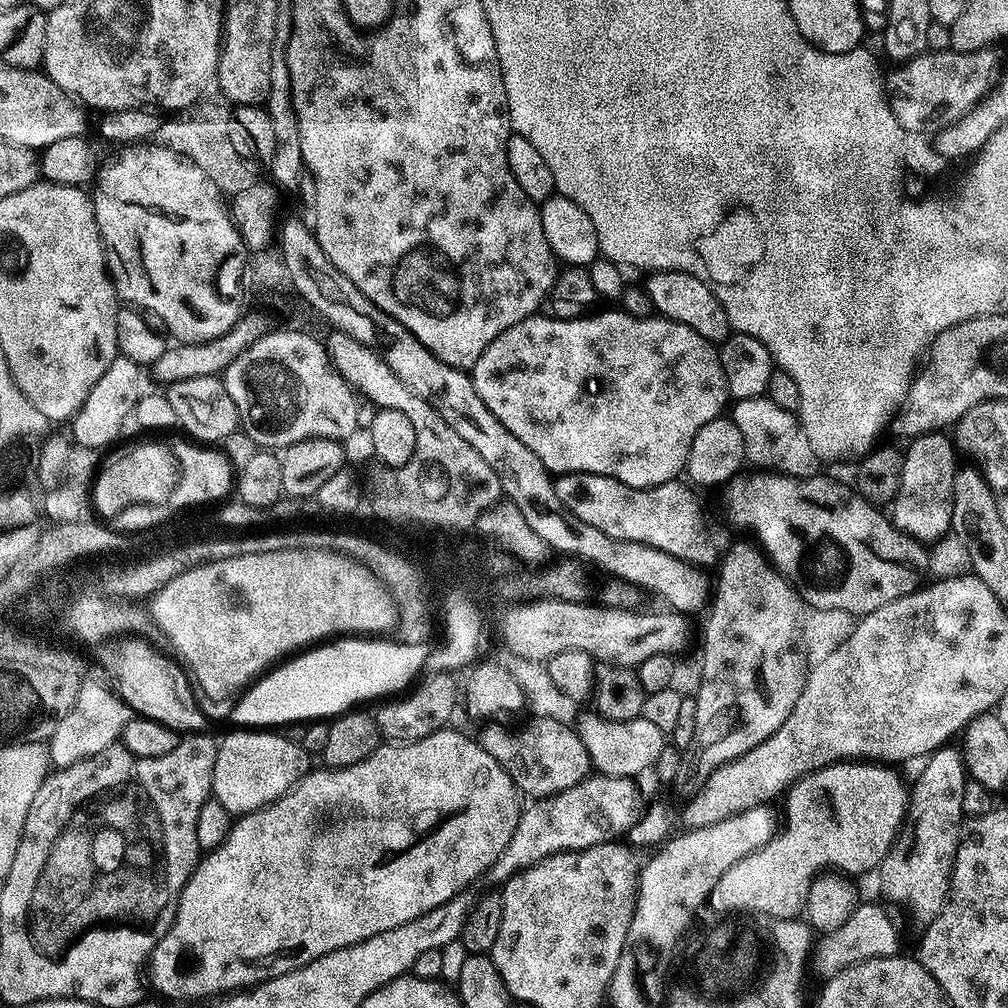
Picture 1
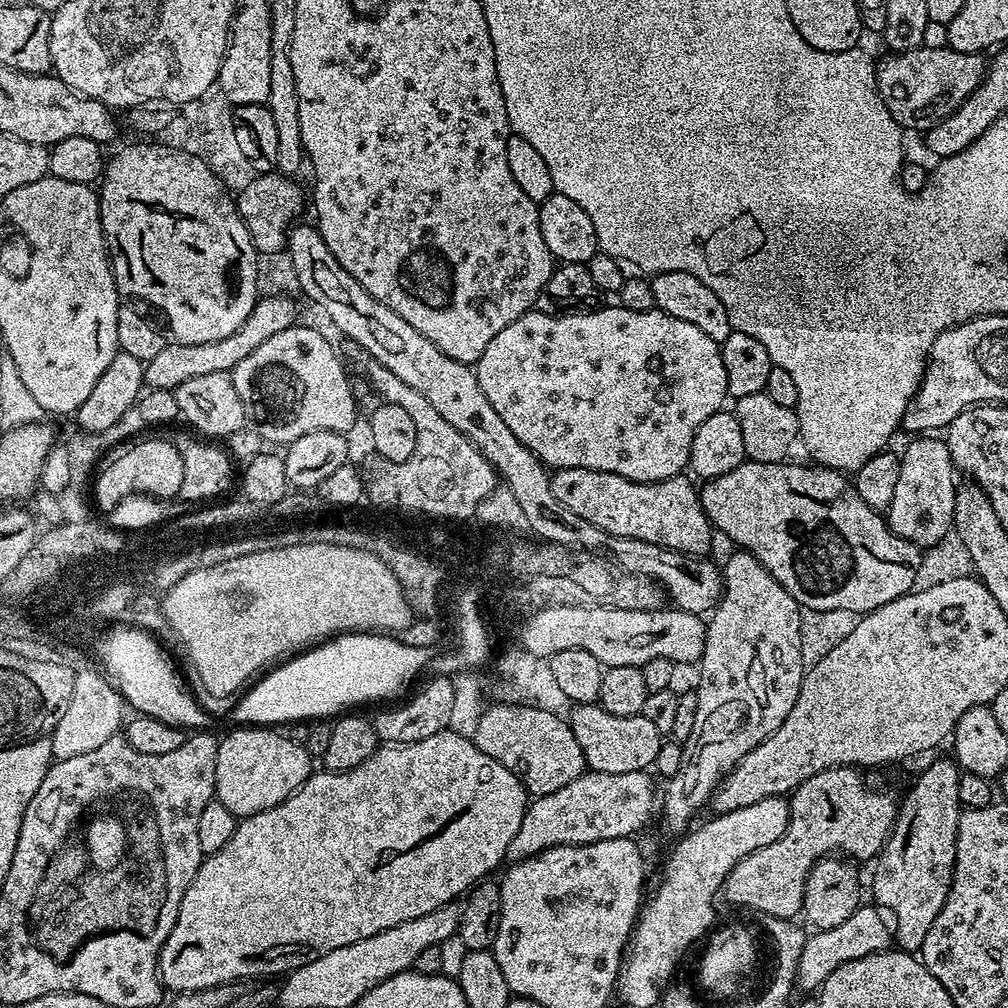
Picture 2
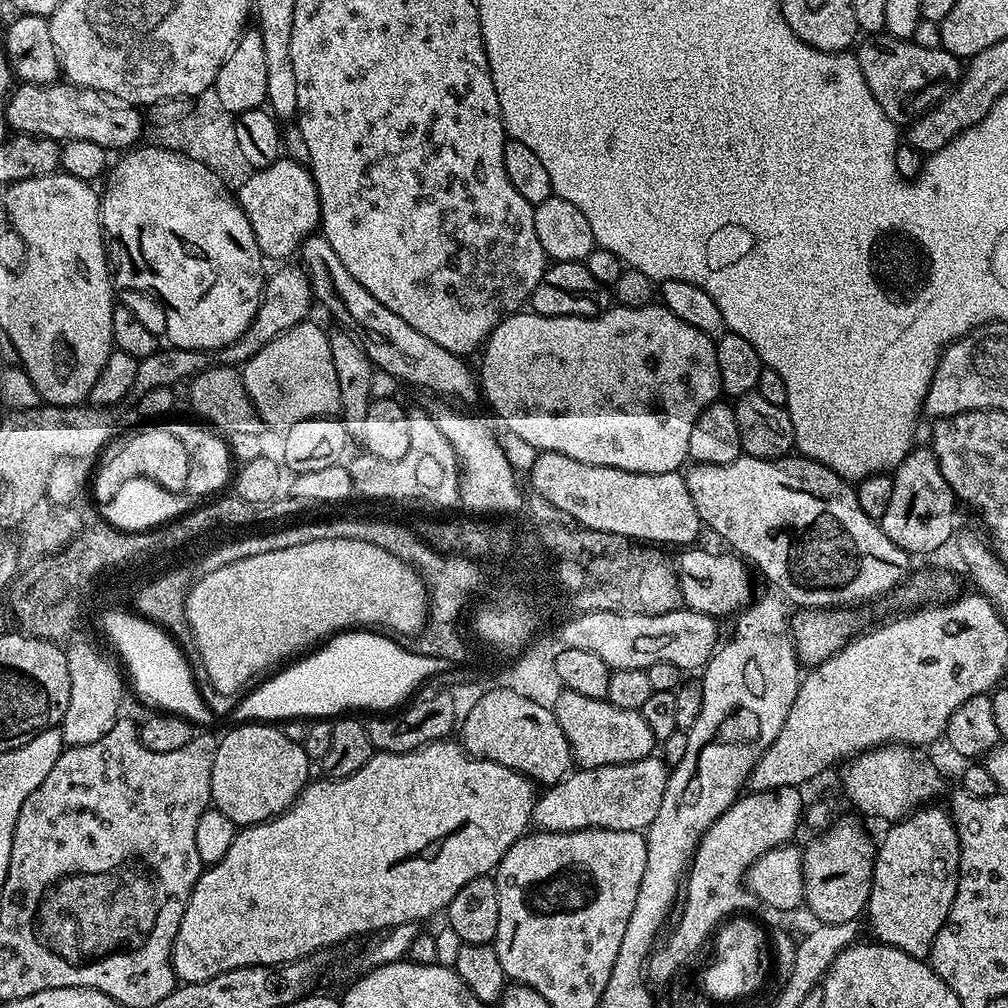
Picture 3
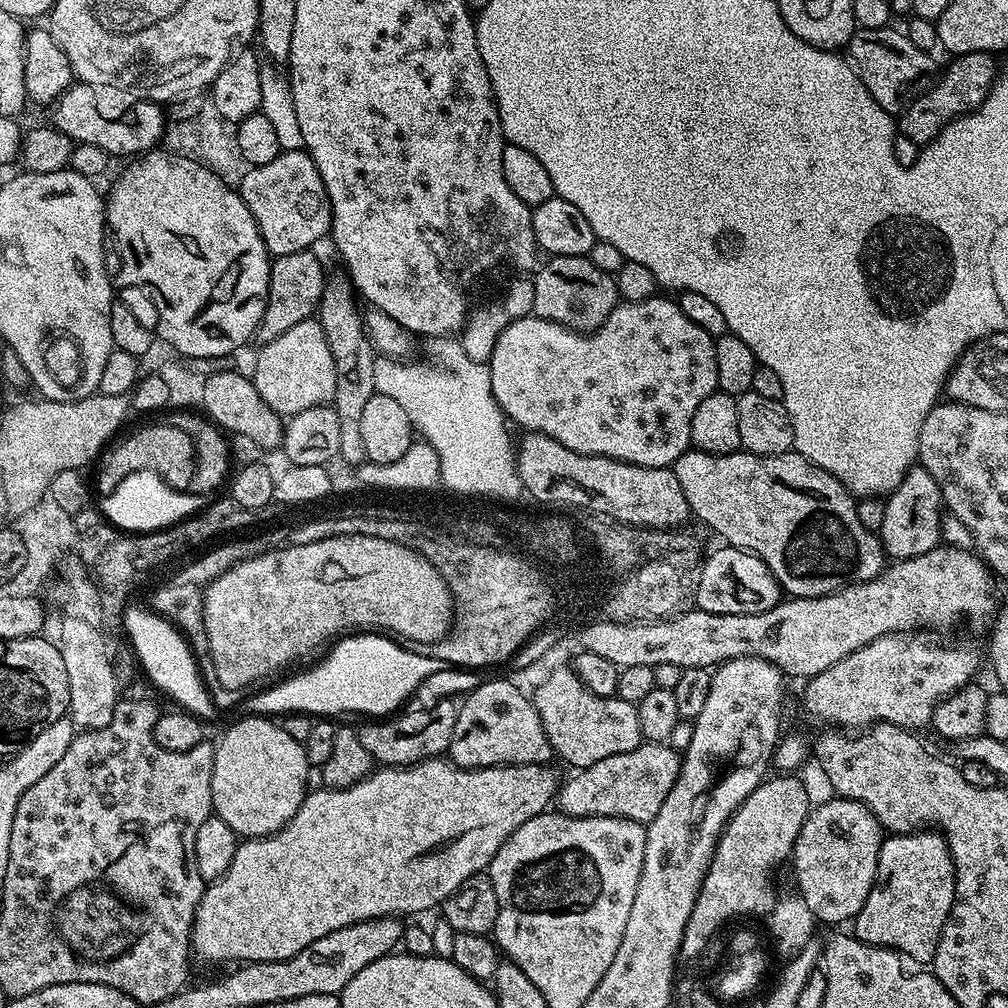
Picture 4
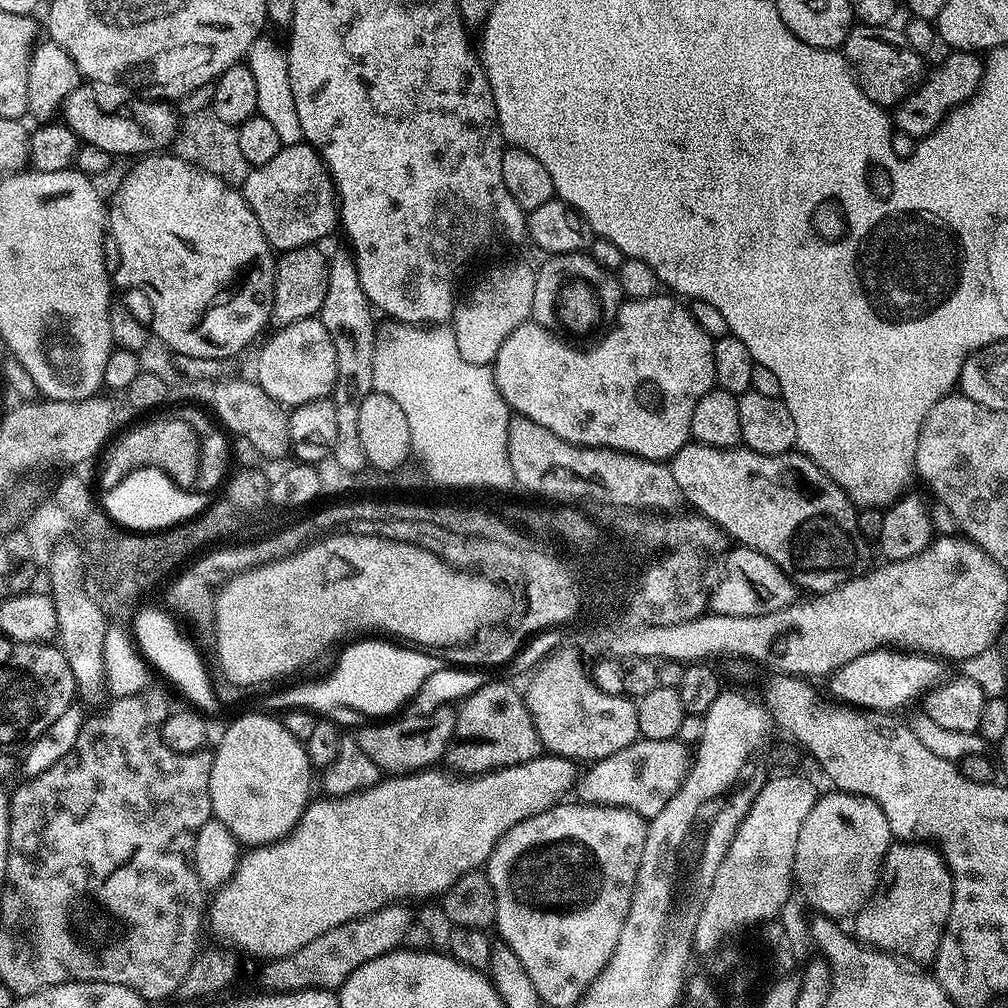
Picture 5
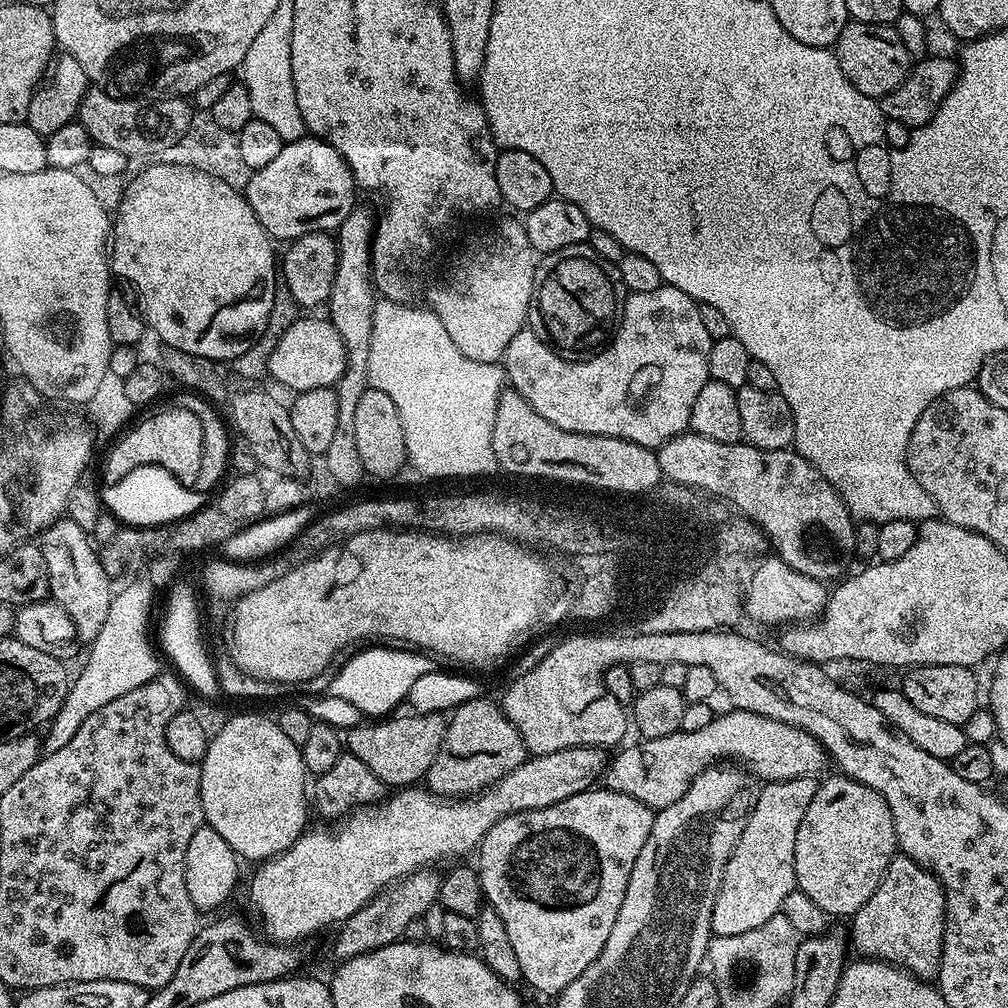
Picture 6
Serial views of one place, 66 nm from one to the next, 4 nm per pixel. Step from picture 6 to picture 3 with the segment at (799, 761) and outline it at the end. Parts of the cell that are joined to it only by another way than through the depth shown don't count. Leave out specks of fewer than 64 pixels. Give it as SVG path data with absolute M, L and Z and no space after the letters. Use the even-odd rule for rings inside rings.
M656 754L638 762L580 768L537 795L536 809L532 811L535 827L546 832L577 832L587 828L646 830L658 815L658 806L662 806L669 771L669 765Z

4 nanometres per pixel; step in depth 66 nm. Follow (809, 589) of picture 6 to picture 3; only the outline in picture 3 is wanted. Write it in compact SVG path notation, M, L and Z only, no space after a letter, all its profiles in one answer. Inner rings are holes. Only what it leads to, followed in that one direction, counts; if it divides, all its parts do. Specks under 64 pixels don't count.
M685 547L681 551L684 553L677 558L676 562L674 561L683 607L692 612L701 612L717 618L728 615L731 617L747 608L754 599L754 593L752 593L753 573L750 571L749 565L741 557L729 554L727 551L724 551L725 553L707 552L706 549L700 547Z

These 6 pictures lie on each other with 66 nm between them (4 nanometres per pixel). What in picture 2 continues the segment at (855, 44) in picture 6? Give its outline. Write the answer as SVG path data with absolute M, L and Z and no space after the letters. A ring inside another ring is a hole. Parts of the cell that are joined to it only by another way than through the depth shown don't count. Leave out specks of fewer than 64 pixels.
M923 46L909 52L888 54L884 61L876 64L878 91L886 110L900 123L901 129L933 128L945 120L976 87L984 81L985 57L978 52L959 52L953 48L930 50Z

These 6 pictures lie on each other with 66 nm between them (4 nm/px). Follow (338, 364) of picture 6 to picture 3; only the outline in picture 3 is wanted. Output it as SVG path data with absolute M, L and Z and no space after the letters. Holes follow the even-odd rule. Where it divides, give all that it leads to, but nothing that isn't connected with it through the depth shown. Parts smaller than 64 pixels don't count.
M303 322L271 340L258 354L242 365L242 379L246 394L256 407L256 415L269 429L286 430L296 422L319 416L336 416L341 411L338 394L338 374L334 374L334 358L330 354L329 333L316 324Z

